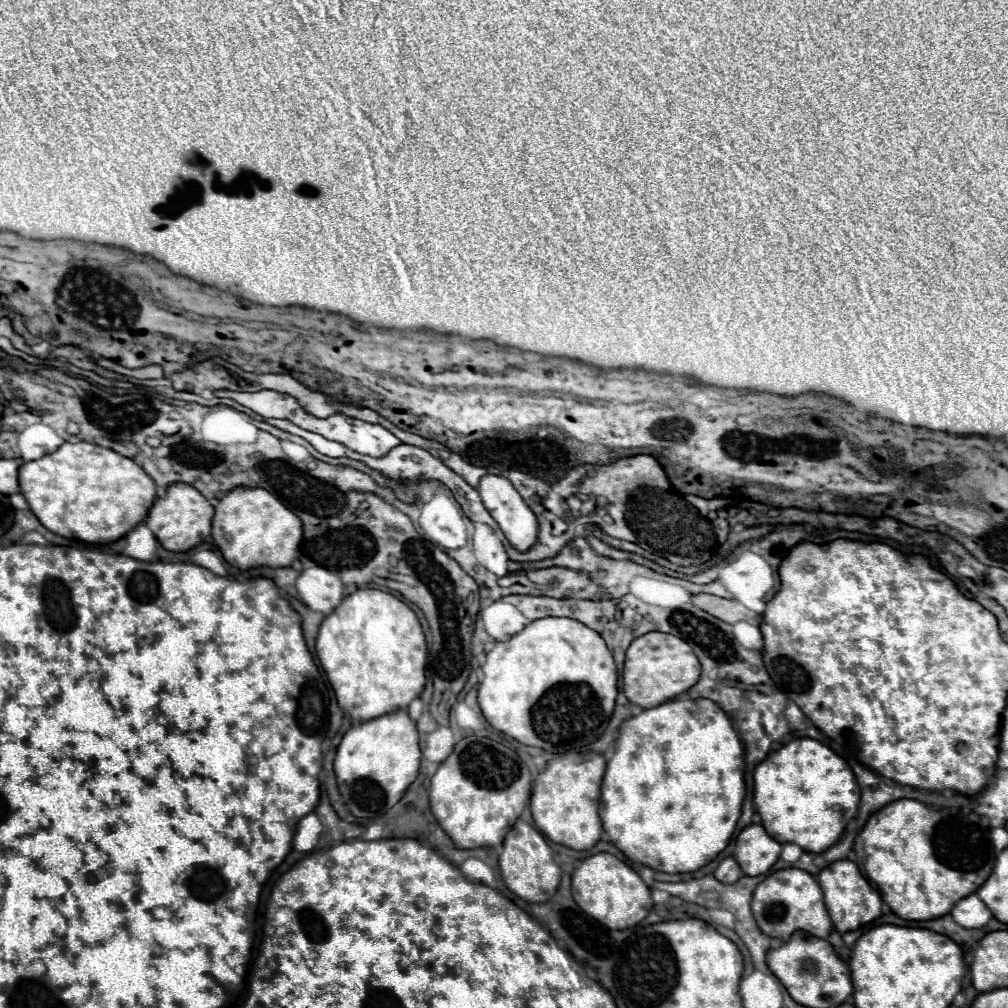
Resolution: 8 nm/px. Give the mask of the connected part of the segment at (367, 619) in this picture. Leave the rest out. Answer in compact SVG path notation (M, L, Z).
M356 589L322 621L316 653L338 703L352 721L370 721L392 709L406 709L426 683L426 639L416 613L396 595Z

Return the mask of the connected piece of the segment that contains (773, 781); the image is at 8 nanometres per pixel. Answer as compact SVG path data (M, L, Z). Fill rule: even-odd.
M810 737L792 739L780 749L770 751L754 771L754 785L754 805L768 835L780 843L796 843L804 851L812 853L824 853L840 839L846 823L856 815L860 803L860 787L848 763L840 759L828 745L822 745L820 741Z

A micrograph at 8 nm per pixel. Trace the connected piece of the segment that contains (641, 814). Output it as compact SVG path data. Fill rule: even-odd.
M674 699L668 703L662 703L654 709L644 709L642 713L626 719L620 729L618 729L618 739L616 739L616 751L612 759L608 761L604 781L602 781L602 791L600 791L600 819L604 825L604 831L608 833L610 841L630 859L642 865L652 867L654 871L664 871L664 873L692 873L704 865L708 865L712 859L718 857L720 851L726 849L734 829L736 821L740 819L742 813L742 801L746 795L746 785L744 785L744 745L738 737L738 733L732 727L732 721L728 715L710 699Z

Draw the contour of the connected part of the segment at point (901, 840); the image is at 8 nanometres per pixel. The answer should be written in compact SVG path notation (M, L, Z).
M898 799L876 811L858 833L854 841L856 863L868 881L876 885L884 903L888 903L898 917L908 921L936 919L950 913L956 901L976 893L994 869L996 851L990 843L990 829L984 827L982 821L986 819L970 809L964 809L962 813L940 807L938 811L936 807L924 805L916 799Z

